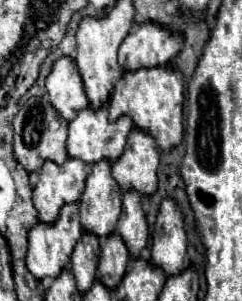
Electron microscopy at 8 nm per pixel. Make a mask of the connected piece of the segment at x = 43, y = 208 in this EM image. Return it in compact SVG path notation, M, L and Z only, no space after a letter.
M69 157L61 165L47 159L37 171L37 185L33 189L33 203L39 211L39 219L51 223L63 203L79 201L87 173L89 165L81 159Z

